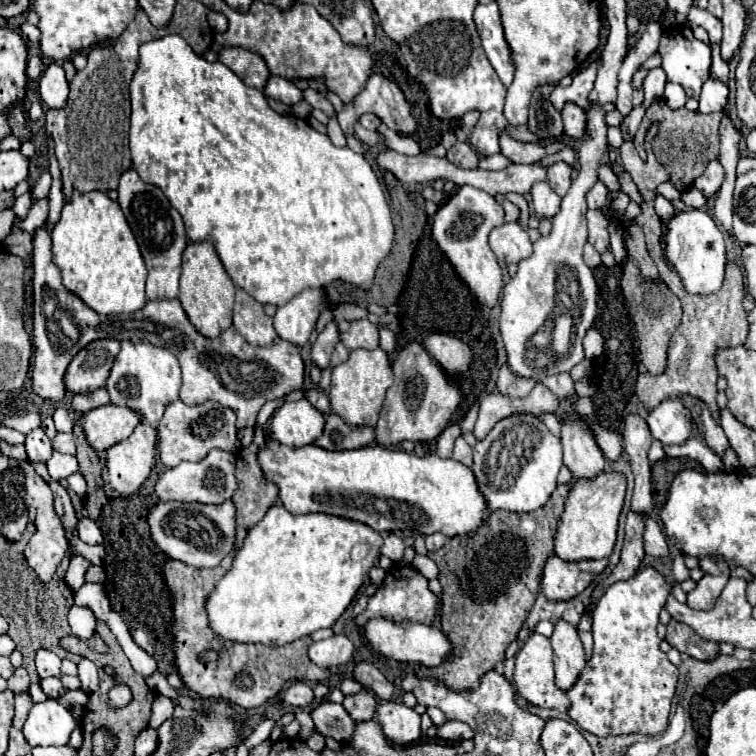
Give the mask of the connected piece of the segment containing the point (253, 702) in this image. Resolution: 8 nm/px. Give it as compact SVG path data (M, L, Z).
M229 553L213 569L197 569L173 559L169 559L163 565L165 583L173 595L171 637L173 637L175 665L185 689L197 693L201 699L225 699L243 709L251 709L273 699L287 681L327 679L329 671L315 667L307 659L307 647L313 643L311 637L301 637L283 647L267 647L259 643L243 645L243 643L223 641L211 631L211 627L207 627L207 613L203 611L203 603L211 587L215 587L215 583L227 573L227 567L231 567L233 555L235 553Z

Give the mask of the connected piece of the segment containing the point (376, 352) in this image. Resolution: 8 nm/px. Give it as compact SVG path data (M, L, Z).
M355 349L351 351L349 359L337 365L331 371L331 389L329 401L333 411L347 423L347 425L369 425L375 427L379 419L379 411L385 401L385 391L393 385L393 371L389 357L383 349Z

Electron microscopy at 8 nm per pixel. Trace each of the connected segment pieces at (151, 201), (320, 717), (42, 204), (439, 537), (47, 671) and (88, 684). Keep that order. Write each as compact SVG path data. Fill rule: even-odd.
M127 169L121 175L119 187L119 207L125 213L125 219L137 239L141 255L145 259L147 275L147 297L149 299L175 299L179 293L179 275L181 275L181 255L187 247L185 225L175 207L171 207L169 199L159 191L159 187L141 181L135 169Z
M323 701L321 705L317 705L311 711L311 717L313 717L313 723L315 723L317 731L323 737L333 737L339 743L351 741L355 721L349 717L349 713L341 705Z
M43 197L41 201L37 201L31 207L29 215L25 217L25 221L19 227L25 229L25 231L29 231L29 233L33 233L35 227L41 227L47 221L47 213L49 213L49 197Z
M443 533L427 535L427 537L425 537L425 543L427 543L427 549L429 549L429 551L437 551L437 549L441 549L441 547L447 543L447 535L443 535Z
M39 649L37 657L35 657L35 665L37 665L37 673L41 679L45 677L59 677L61 675L61 659L47 651L47 649Z
M81 659L77 667L79 667L81 691L85 691L85 693L95 691L95 687L99 687L99 673L97 673L97 667L95 667L89 659Z

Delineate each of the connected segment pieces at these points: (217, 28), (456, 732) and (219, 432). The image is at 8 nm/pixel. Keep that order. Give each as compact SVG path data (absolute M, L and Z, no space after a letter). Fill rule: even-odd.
M209 11L209 15L207 15L207 21L209 21L209 25L211 25L211 29L215 31L215 33L225 33L227 31L227 17L223 15L223 13L217 13L217 11Z
M445 721L441 727L437 727L437 737L445 741L463 741L473 739L473 731L463 721Z
M175 401L167 405L163 419L157 427L157 459L165 467L175 467L181 461L201 461L211 449L235 451L237 449L237 427L235 413L215 401L205 401L201 405L185 405Z

